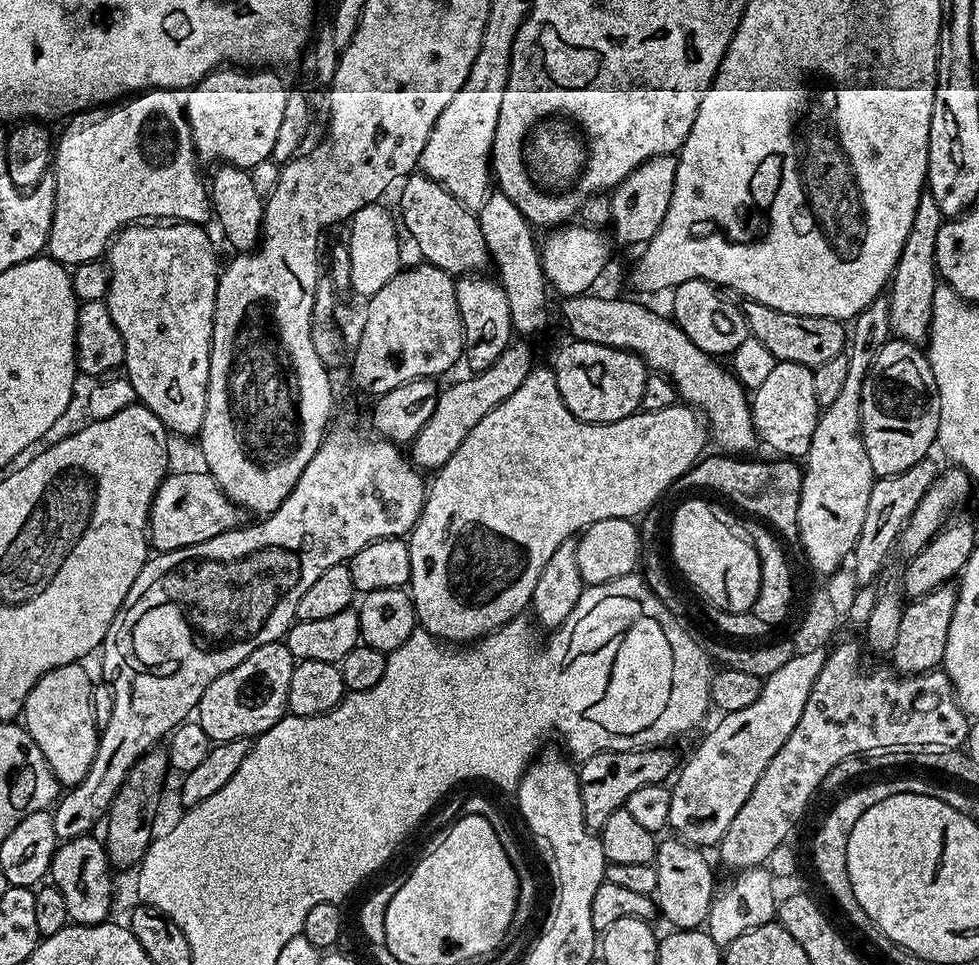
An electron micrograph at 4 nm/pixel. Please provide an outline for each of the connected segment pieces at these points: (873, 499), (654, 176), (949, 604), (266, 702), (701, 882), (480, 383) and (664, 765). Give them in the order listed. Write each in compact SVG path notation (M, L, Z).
M932 458L920 460L914 466L910 466L910 470L902 470L902 474L894 474L893 476L879 477L873 483L870 490L870 503L866 506L866 519L862 521L862 534L858 534L858 542L852 549L850 557L850 569L856 576L856 583L865 586L879 574L884 568L884 563L888 560L888 555L894 552L900 539L900 531L906 526L906 522L910 518L910 514L914 514L914 510L918 506L918 502L922 502L922 498L926 498L926 490L930 490L930 486L936 481L938 475L938 467L932 461Z
M655 156L645 164L639 164L634 171L614 189L611 197L612 217L616 236L624 244L643 246L648 239L658 234L658 226L662 226L662 218L666 218L666 210L670 210L670 194L672 193L672 174L674 160L672 156Z
M951 583L939 584L926 594L909 599L904 604L902 622L898 622L898 642L890 653L891 667L897 673L915 676L918 672L939 669L946 654L946 634L950 634L950 618L954 616L956 588Z
M277 642L258 646L250 658L242 658L234 670L226 670L202 694L198 722L214 742L248 740L270 730L286 714L290 694L290 674L297 661L290 654L287 643Z
M679 838L661 839L656 849L656 873L658 886L654 893L656 906L661 917L672 923L676 930L696 930L708 919L712 908L714 887L712 888L712 868L701 849L685 844Z
M520 343L524 344L509 344L506 350L502 350L498 362L494 362L494 366L490 366L485 372L469 375L469 380L460 380L437 395L434 414L430 414L426 426L422 426L422 430L410 445L410 459L417 469L441 468L454 454L454 450L462 446L466 434L470 434L470 430L474 430L474 426L478 426L478 422L482 422L482 418L486 418L486 414L490 414L494 406L506 402L506 398L510 398L510 394L514 394L514 390L518 390L518 386L526 382L526 376L532 372L534 361L532 348L528 345L531 343Z
M653 746L638 748L635 752L599 752L587 757L578 768L586 826L599 830L606 826L606 818L610 818L614 810L624 807L634 790L639 790L641 786L664 784L667 776L671 777L678 768L678 760L676 764L676 756L670 749L668 746Z

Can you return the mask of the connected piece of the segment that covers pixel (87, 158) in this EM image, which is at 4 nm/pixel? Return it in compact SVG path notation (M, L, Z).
M154 88L147 92L133 94L119 102L109 103L98 108L85 108L77 111L67 121L68 124L61 132L54 144L54 175L56 178L56 205L54 206L54 222L50 228L50 238L46 249L47 255L65 266L85 264L91 260L99 260L108 251L116 233L127 228L130 224L141 222L183 222L185 224L207 225L212 216L212 198L209 185L200 177L201 161L196 154L196 147L192 141L192 128L188 124L186 100L179 91L170 88Z

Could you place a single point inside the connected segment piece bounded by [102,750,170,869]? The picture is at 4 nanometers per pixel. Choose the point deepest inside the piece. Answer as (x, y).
(133, 810)

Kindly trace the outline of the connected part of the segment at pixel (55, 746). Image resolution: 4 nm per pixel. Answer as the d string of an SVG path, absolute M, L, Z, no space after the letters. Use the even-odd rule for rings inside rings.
M77 662L42 674L34 690L30 690L22 713L22 726L30 738L34 738L50 770L64 786L80 784L86 778L100 741L101 729L97 725L96 708L92 704L94 683L84 666Z

